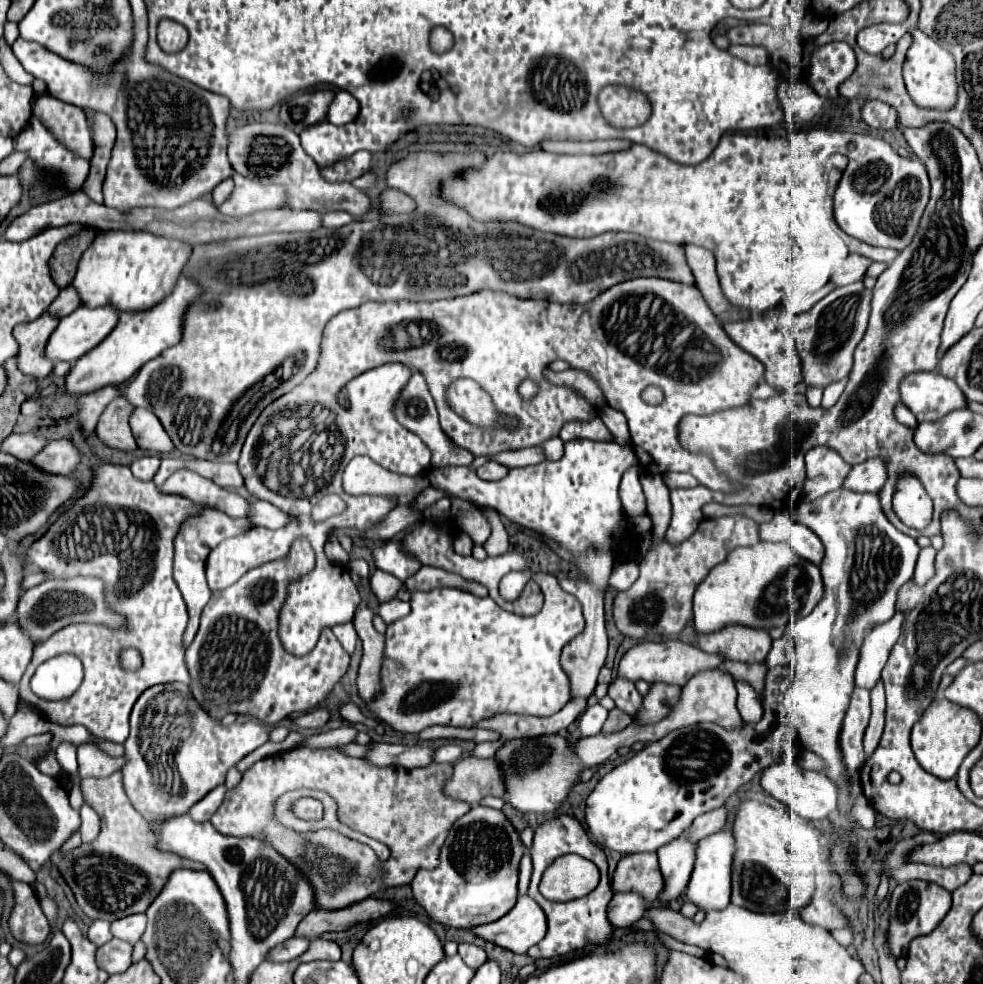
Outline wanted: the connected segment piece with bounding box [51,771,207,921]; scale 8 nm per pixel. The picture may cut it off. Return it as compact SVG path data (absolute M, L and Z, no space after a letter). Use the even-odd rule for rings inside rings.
M115 771L109 777L87 777L81 781L81 791L83 791L83 797L93 805L93 809L97 809L101 817L101 833L93 843L79 845L75 851L67 855L61 855L57 851L51 857L51 863L63 873L65 881L75 893L79 907L91 919L115 921L133 913L145 913L147 907L153 903L153 899L161 893L169 875L175 869L181 869L181 867L201 869L201 871L207 869L205 865L199 865L189 859L177 857L175 853L157 849L159 837L129 803L121 783L121 771ZM107 815L111 815L111 827L107 823L109 819Z

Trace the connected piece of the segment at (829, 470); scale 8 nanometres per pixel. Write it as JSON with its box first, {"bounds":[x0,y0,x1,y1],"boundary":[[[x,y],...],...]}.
{"bounds":[803,447,851,501],"boundary":[[[813,447],[805,455],[805,465],[807,465],[807,479],[803,485],[805,499],[813,501],[819,499],[835,489],[841,487],[841,481],[845,479],[845,473],[849,473],[851,465],[845,465],[833,449],[825,447]]]}

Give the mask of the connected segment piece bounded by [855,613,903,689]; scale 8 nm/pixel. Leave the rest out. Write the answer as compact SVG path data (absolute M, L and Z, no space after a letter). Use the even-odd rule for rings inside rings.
M895 613L893 619L875 627L865 637L865 641L859 649L859 661L857 661L857 669L855 669L855 683L857 685L871 689L879 681L881 669L887 661L891 647L895 645L897 637L899 637L901 625L903 625L903 617L901 617L901 613Z

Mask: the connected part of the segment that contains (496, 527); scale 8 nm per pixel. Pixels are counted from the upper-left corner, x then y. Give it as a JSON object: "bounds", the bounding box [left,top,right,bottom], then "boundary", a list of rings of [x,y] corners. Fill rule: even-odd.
{"bounds":[481,507,509,557],"boundary":[[[485,507],[485,509],[481,509],[481,511],[483,511],[485,519],[487,519],[489,525],[491,525],[491,537],[487,539],[487,543],[485,543],[483,547],[485,547],[485,551],[487,551],[489,557],[499,557],[499,555],[507,553],[507,547],[509,547],[507,531],[505,531],[505,527],[503,527],[503,523],[501,523],[501,519],[499,519],[499,513],[497,513],[495,509]]]}

